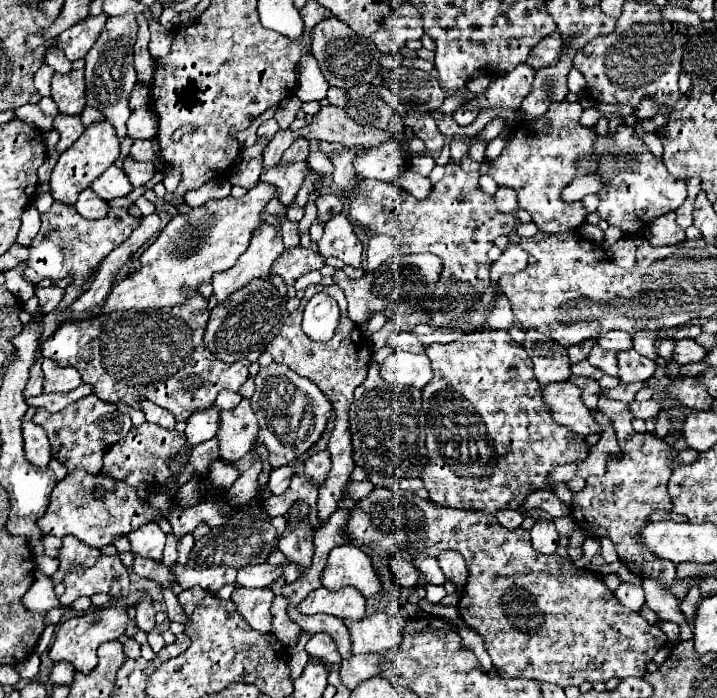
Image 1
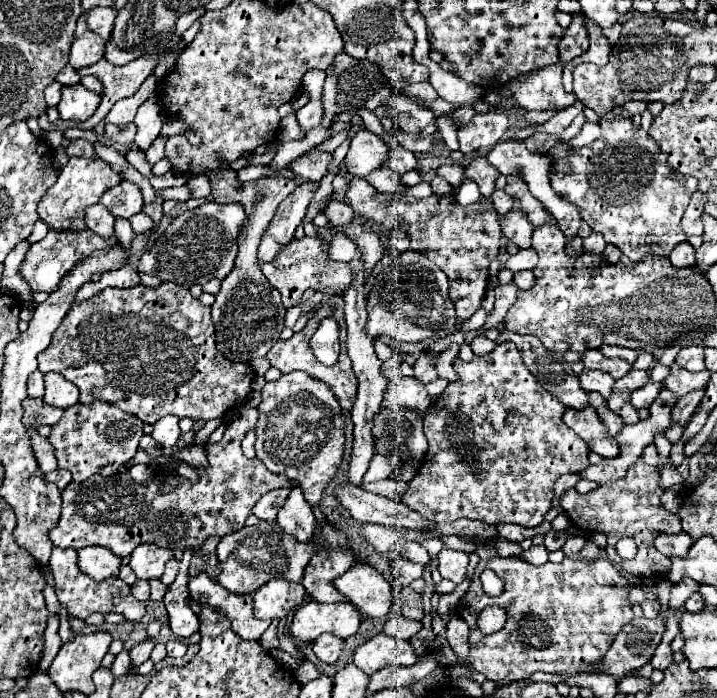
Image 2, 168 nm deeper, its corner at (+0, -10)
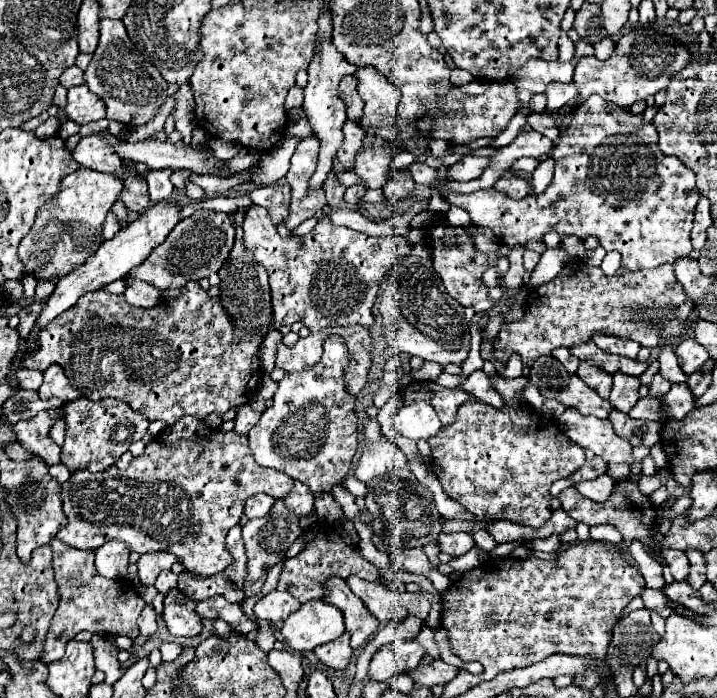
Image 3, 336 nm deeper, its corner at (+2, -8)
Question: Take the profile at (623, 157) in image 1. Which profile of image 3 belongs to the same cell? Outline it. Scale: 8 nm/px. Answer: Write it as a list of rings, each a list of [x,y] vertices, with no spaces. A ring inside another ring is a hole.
[[[592,94],[588,100],[574,104],[572,122],[562,132],[560,142],[554,152],[554,178],[550,186],[534,196],[526,196],[520,200],[508,198],[504,192],[496,188],[476,190],[470,194],[458,194],[446,190],[446,180],[438,180],[432,186],[442,194],[450,204],[464,208],[474,226],[490,228],[498,240],[502,240],[508,248],[526,246],[530,240],[542,240],[542,236],[550,230],[556,230],[560,236],[572,234],[580,240],[588,236],[596,236],[604,250],[616,250],[622,256],[622,268],[634,270],[652,270],[662,264],[674,264],[680,258],[686,258],[692,250],[690,230],[694,222],[694,208],[698,204],[698,190],[694,182],[692,170],[688,170],[678,158],[660,154],[658,148],[658,132],[652,122],[644,122],[642,116],[632,114],[628,108],[612,106],[604,98]]]

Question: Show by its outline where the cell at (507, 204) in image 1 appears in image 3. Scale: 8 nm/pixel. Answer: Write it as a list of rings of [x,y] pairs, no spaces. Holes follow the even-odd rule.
[[[510,170],[504,174],[504,178],[500,178],[494,184],[494,188],[506,192],[512,198],[522,198],[522,196],[528,196],[530,194],[530,182],[526,178],[522,178],[522,176],[510,172]]]

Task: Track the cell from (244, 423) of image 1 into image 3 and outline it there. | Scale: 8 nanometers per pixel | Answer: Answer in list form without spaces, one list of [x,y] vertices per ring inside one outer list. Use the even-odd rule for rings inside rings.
[[[186,415],[176,424],[168,426],[162,434],[158,434],[158,438],[154,438],[150,444],[146,444],[144,454],[136,456],[126,470],[120,470],[116,466],[110,466],[108,470],[96,474],[88,470],[76,470],[62,484],[64,514],[70,522],[58,532],[56,538],[84,550],[94,550],[108,540],[118,538],[126,542],[132,552],[146,554],[166,550],[176,554],[184,570],[214,576],[234,562],[232,554],[226,548],[226,534],[232,526],[240,522],[244,502],[260,492],[274,498],[284,498],[292,490],[292,482],[294,480],[284,472],[258,466],[252,458],[246,436],[234,430],[214,430],[203,419]]]

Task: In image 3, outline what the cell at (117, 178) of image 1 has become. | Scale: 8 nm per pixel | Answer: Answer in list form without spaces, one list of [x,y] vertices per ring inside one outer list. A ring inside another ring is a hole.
[[[130,176],[124,180],[124,190],[120,194],[124,200],[124,206],[130,212],[144,212],[150,206],[150,196],[148,196],[148,184],[140,176]]]

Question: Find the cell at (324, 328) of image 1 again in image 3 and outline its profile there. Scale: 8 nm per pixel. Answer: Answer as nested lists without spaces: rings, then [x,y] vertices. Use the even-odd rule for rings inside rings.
[[[334,335],[326,339],[323,350],[318,364],[290,372],[278,382],[274,404],[264,410],[258,426],[248,434],[254,460],[260,466],[280,470],[308,484],[314,494],[318,490],[328,492],[342,482],[358,448],[356,396],[344,386],[344,372],[350,364],[348,348],[342,337]],[[298,404],[312,410],[298,410]]]

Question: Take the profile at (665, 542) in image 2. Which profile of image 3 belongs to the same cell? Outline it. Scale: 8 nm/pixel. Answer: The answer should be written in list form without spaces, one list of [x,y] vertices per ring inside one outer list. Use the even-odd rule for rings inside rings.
[[[662,550],[662,556],[668,562],[668,568],[670,568],[674,580],[686,580],[688,578],[688,558],[686,558],[686,552]]]

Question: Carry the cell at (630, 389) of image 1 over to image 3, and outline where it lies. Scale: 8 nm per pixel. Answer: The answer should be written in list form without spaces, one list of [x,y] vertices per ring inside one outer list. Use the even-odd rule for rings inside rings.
[[[660,372],[654,376],[654,380],[652,380],[652,384],[650,384],[650,392],[648,392],[648,396],[650,398],[656,398],[656,396],[664,396],[668,390],[670,390],[670,382],[666,380],[666,378],[662,378],[660,376]]]

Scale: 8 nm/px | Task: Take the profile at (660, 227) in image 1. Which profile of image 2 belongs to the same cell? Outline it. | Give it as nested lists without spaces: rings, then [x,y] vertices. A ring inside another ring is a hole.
[[[680,242],[672,248],[670,252],[670,262],[676,266],[676,268],[682,268],[682,266],[696,266],[696,260],[694,260],[694,248],[690,242]]]

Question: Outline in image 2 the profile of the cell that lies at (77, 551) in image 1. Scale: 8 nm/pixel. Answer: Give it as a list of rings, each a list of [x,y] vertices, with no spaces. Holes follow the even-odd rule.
[[[88,546],[78,550],[78,566],[82,566],[82,572],[90,578],[106,580],[120,572],[120,558],[110,554],[106,548]]]

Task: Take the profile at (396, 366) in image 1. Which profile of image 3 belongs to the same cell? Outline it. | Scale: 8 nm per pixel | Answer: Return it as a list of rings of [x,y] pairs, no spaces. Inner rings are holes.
[[[412,402],[410,406],[402,406],[398,410],[398,428],[402,436],[418,442],[434,438],[440,432],[442,424],[432,406],[426,402]]]

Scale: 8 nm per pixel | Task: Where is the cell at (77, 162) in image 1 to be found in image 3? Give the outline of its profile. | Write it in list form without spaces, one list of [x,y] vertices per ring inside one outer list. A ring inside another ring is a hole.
[[[82,166],[72,172],[70,178],[64,178],[60,194],[38,210],[32,230],[18,246],[18,258],[24,262],[22,276],[30,274],[36,280],[50,280],[62,278],[82,266],[86,258],[92,256],[104,242],[102,222],[110,212],[112,204],[118,200],[120,192],[120,178],[104,172],[94,172]]]

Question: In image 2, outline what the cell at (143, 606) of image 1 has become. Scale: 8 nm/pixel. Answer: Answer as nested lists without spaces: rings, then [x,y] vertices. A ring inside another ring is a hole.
[[[146,638],[146,640],[142,640],[140,644],[136,644],[136,646],[130,650],[130,656],[132,656],[132,664],[134,664],[134,668],[136,668],[138,664],[142,664],[142,662],[146,662],[146,660],[150,658],[152,648],[154,648],[152,638]]]

